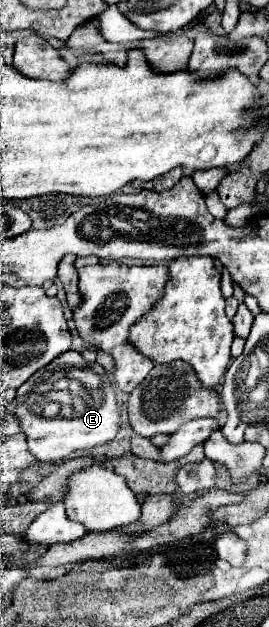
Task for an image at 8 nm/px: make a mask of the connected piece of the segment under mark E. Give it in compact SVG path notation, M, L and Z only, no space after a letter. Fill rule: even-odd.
M66 352L38 370L16 392L16 408L30 452L42 462L68 460L74 452L106 444L116 438L122 414L108 372L98 362L86 362L80 352ZM58 404L58 414L48 416L46 406Z

